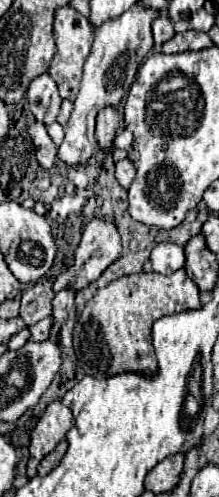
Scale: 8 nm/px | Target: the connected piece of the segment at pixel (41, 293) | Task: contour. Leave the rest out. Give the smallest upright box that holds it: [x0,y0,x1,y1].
[20,279,54,327]

